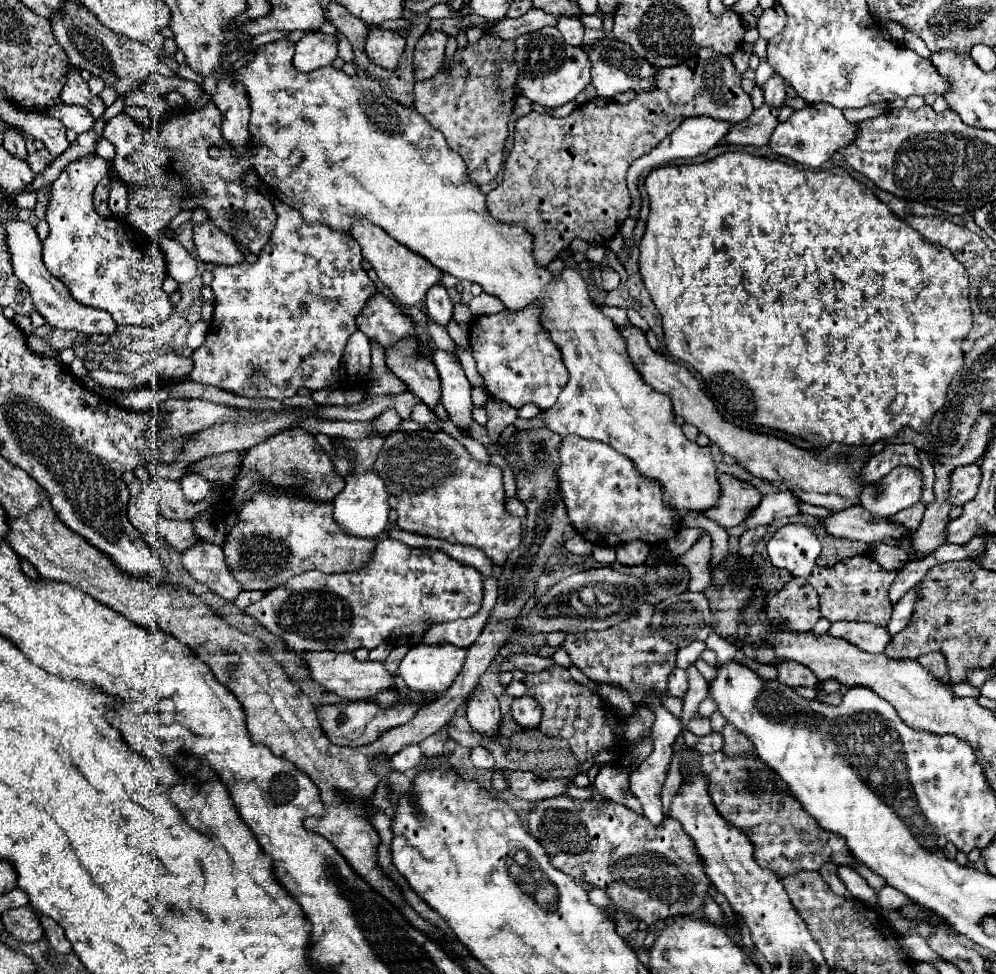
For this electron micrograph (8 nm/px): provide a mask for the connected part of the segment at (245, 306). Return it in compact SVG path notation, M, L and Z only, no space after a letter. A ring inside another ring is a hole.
M282 202L276 204L276 214L278 214L278 222L276 222L276 228L274 228L274 232L268 240L268 246L262 248L262 252L258 254L258 260L252 266L246 266L246 262L242 262L242 264L236 264L236 266L216 266L214 268L214 280L210 284L210 288L214 292L214 316L212 316L210 326L208 326L206 342L202 344L202 348L198 348L192 354L194 370L190 372L190 380L202 382L202 384L212 384L212 386L222 388L226 392L232 392L232 394L244 396L244 398L252 398L252 400L256 400L256 398L284 400L284 398L296 396L300 388L322 390L322 388L334 386L340 380L340 358L342 358L344 346L346 346L348 338L358 330L356 328L356 316L362 310L362 304L366 304L366 300L376 290L376 284L362 270L362 254L360 254L358 242L348 232L334 230L334 228L320 224L320 222L306 224L298 210L294 210L294 208L290 208Z

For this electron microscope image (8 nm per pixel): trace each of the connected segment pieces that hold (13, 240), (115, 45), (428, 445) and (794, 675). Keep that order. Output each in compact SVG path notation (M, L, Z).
M6 220L2 224L2 228L6 234L6 246L8 246L14 274L18 276L18 280L22 280L28 286L36 310L46 318L46 322L50 326L62 328L62 330L76 330L76 332L82 332L88 336L94 336L94 334L112 336L112 334L116 334L118 326L108 312L98 310L98 308L90 308L90 306L82 306L80 302L76 302L70 296L68 288L46 270L46 266L42 262L42 242L40 242L34 226L30 226L24 220Z
M66 2L66 12L62 12L62 16L54 16L52 28L54 36L58 36L58 42L66 50L68 60L80 70L88 70L90 74L102 78L104 84L114 88L120 98L126 98L132 90L140 90L140 84L150 78L152 68L158 68L160 64L146 44L122 38L120 34L108 30L82 4L76 6Z
M392 432L382 446L382 452L376 460L376 472L382 480L404 480L404 482L384 482L388 492L398 498L398 526L406 532L414 532L420 536L442 538L452 544L468 544L480 548L496 566L506 562L506 556L520 546L520 518L512 516L504 508L504 486L502 486L502 470L498 466L486 466L474 460L468 450L456 442L446 432Z
M792 660L778 662L778 680L780 680L780 684L786 684L790 688L798 688L798 686L816 688L818 686L816 676L806 666L792 662Z

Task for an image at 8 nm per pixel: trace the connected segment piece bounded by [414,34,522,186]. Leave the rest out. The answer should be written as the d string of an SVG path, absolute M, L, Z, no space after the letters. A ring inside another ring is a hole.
M482 34L474 44L468 42L436 76L414 84L414 108L444 134L448 148L464 158L478 186L494 180L502 168L502 150L510 136L508 124L518 96L522 96L522 90L518 88L514 40L502 40L494 34Z

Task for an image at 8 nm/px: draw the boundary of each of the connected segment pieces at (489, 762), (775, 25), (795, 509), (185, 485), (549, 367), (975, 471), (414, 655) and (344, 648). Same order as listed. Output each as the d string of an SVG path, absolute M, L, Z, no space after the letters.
M476 746L472 748L472 754L470 754L470 760L476 768L486 768L490 770L494 766L494 758L492 758L492 752L486 750L484 746Z
M774 4L772 8L764 10L762 16L758 18L758 34L764 38L764 40L770 40L772 36L776 36L778 32L782 32L786 24L786 14L782 12L782 6L780 4Z
M780 490L762 498L762 504L746 518L746 526L754 528L758 524L770 524L784 516L794 516L800 512L800 498L790 490Z
M190 474L190 476L184 476L180 480L180 486L184 490L184 496L190 500L190 502L198 502L202 500L208 492L210 492L210 482L206 478L202 478L200 474Z
M534 308L478 316L470 326L470 346L488 394L512 408L522 408L530 402L540 410L548 410L556 404L558 394L568 382L560 352L550 344L550 336L542 332Z
M968 464L952 474L952 492L950 492L950 502L952 506L962 506L968 500L976 496L976 490L980 486L980 466L978 464Z
M416 642L400 662L398 676L402 676L406 686L414 692L446 692L454 682L454 678L458 676L458 672L462 670L464 658L466 658L466 650L450 642L436 642L436 644Z
M380 538L372 562L360 572L304 572L294 576L288 584L266 592L262 600L246 608L246 614L254 616L264 628L278 634L294 652L354 652L358 648L374 650L398 626L410 626L418 620L452 622L456 618L474 616L482 604L482 590L484 576L476 568L450 558L446 552L434 548L410 548L398 540Z

